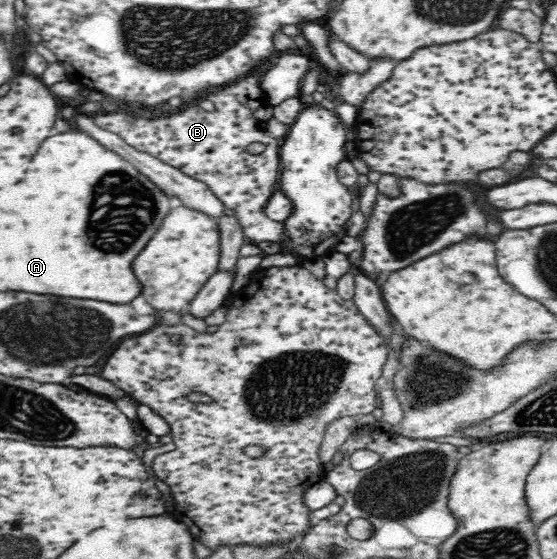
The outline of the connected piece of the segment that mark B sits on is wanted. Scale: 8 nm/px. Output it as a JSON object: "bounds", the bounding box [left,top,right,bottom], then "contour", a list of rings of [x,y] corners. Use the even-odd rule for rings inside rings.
{"bounds":[95,70,290,248],"contour":[[[262,70],[248,73],[224,86],[206,89],[203,96],[214,104],[214,110],[206,111],[197,103],[175,108],[169,115],[150,116],[134,111],[118,109],[95,115],[100,128],[116,133],[123,144],[129,144],[138,152],[145,152],[158,160],[180,169],[184,174],[206,183],[210,190],[224,202],[226,208],[237,210],[244,233],[256,243],[262,240],[277,242],[290,248],[283,223],[268,218],[264,206],[278,188],[281,166],[282,140],[270,135],[264,123],[256,118],[256,110],[270,106],[268,95],[262,89]],[[250,144],[264,144],[263,152],[249,153]]]}

